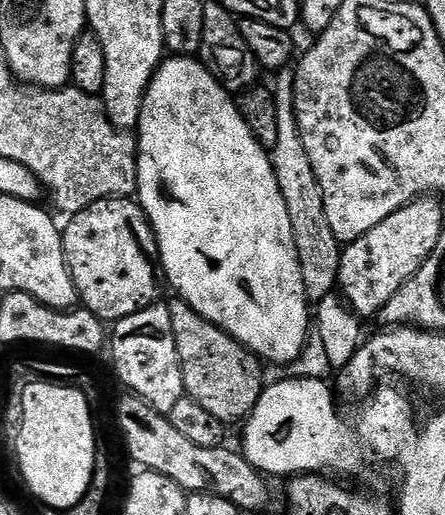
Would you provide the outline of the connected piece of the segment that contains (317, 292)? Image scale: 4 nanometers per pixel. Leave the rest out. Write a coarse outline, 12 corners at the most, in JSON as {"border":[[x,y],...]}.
{"border":[[295,70],[274,77],[270,149],[308,302],[336,292],[343,249],[295,114]]}

